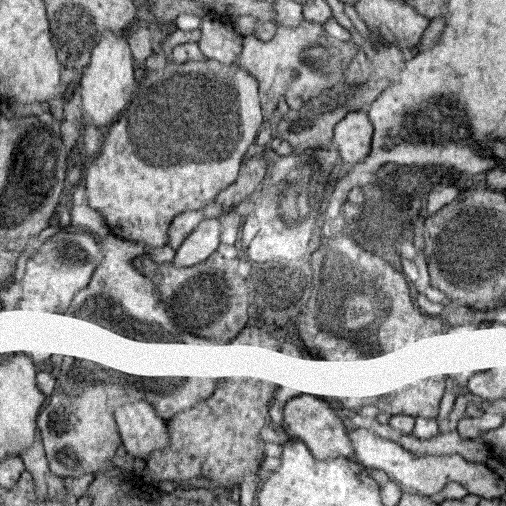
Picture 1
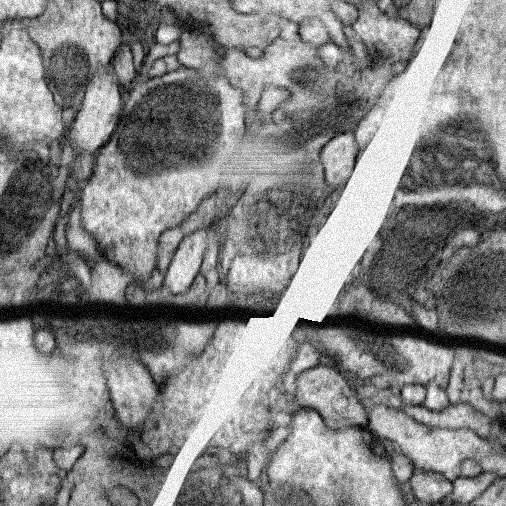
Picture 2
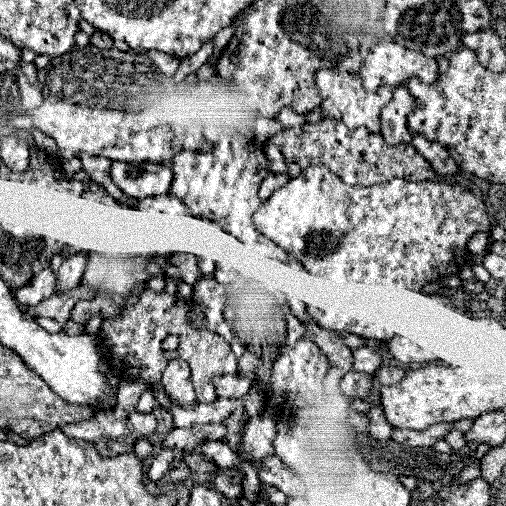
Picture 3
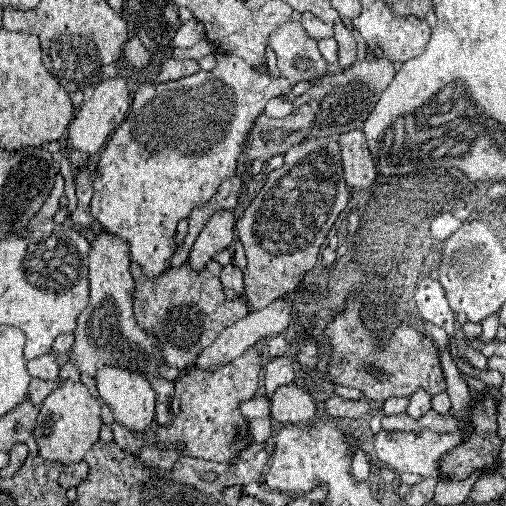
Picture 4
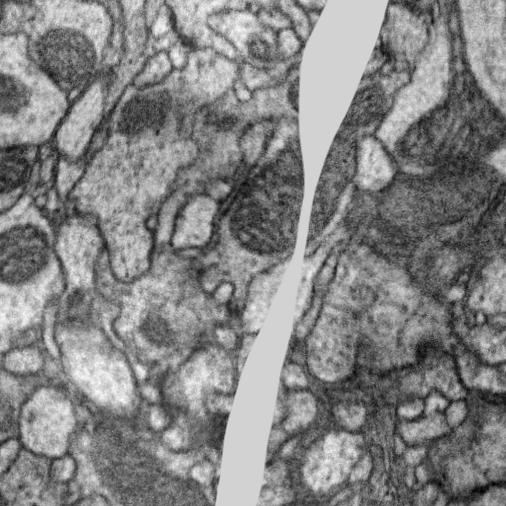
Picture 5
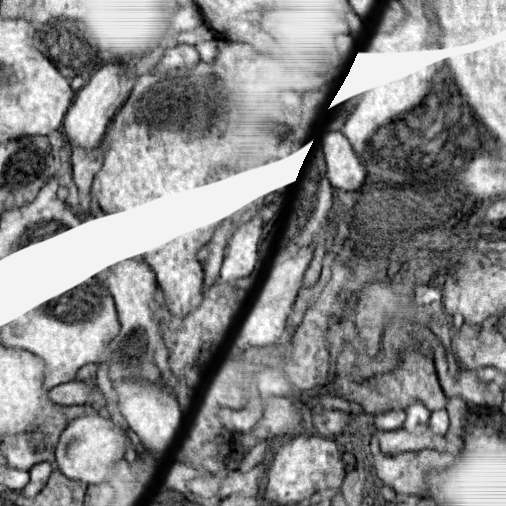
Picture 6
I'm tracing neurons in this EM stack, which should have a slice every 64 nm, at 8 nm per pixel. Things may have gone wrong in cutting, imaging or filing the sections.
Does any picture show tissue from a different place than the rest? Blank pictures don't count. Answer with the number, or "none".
3

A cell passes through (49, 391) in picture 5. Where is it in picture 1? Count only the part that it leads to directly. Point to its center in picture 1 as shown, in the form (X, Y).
(118, 327)

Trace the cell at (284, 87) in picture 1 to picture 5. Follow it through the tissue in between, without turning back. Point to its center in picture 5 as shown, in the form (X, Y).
(257, 45)

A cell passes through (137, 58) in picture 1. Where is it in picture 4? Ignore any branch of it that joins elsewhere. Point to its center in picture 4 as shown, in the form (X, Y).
(138, 57)

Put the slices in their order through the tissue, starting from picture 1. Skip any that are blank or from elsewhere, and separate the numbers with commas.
1, 2, 4, 6, 5

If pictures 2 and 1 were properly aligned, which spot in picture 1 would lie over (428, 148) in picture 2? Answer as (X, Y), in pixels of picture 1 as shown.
(409, 114)

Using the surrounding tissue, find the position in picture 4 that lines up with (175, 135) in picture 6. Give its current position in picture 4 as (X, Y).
(174, 148)

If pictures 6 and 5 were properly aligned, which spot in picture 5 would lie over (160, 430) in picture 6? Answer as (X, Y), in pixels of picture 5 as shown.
(116, 397)

